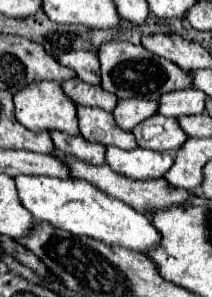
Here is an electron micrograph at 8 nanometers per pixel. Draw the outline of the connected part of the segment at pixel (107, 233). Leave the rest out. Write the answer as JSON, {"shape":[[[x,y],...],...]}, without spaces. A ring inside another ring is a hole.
{"shape":[[[18,175],[16,187],[22,205],[36,221],[46,221],[72,235],[86,235],[110,247],[126,247],[138,253],[150,253],[160,245],[160,233],[154,229],[148,215],[128,207],[126,203],[106,195],[98,187],[80,179],[56,179],[44,175]]]}

